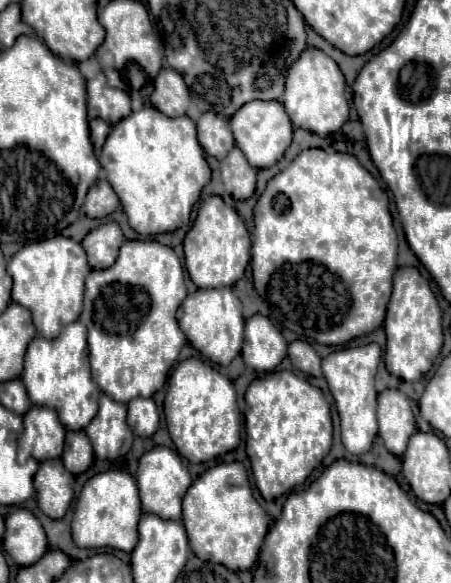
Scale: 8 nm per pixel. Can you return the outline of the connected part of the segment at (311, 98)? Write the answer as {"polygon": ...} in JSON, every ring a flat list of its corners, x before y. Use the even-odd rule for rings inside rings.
{"polygon":[[305,48,285,78,283,106,295,128,303,128,319,136,337,132,349,118,349,102,345,100,345,78,335,60,317,48]]}

